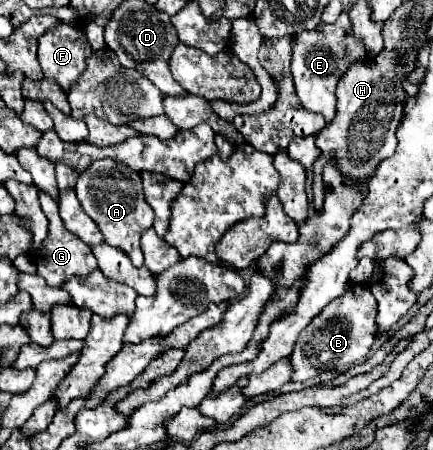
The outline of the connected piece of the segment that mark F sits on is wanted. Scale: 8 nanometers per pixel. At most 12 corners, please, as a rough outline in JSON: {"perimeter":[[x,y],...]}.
{"perimeter":[[59,21],[41,35],[43,73],[69,91],[93,53],[83,27]]}

